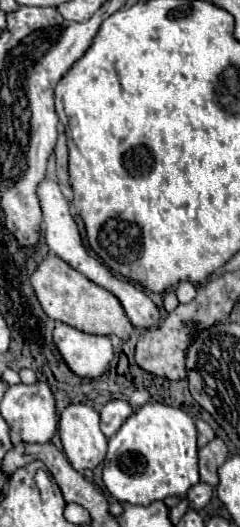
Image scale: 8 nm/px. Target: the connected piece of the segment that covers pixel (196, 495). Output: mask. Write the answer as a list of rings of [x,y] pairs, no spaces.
[[[197,483],[187,491],[187,499],[191,503],[191,509],[199,511],[201,507],[205,507],[211,501],[213,495],[213,487],[209,483]]]

